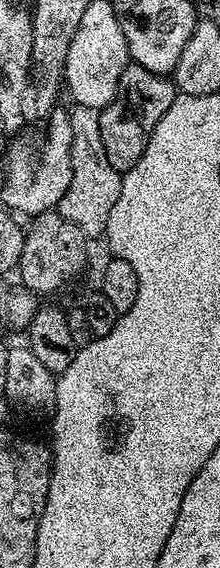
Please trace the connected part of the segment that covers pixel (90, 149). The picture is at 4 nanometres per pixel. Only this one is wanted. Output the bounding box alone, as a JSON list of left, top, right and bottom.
[57,105,123,240]

